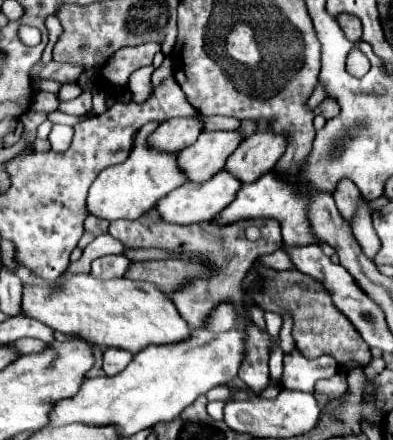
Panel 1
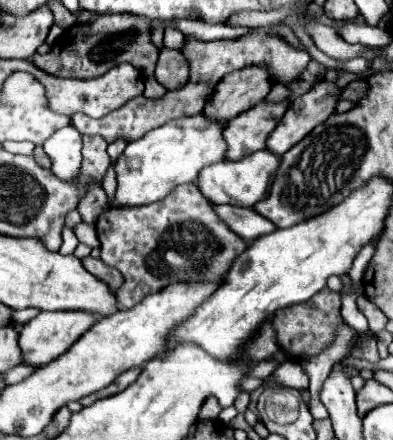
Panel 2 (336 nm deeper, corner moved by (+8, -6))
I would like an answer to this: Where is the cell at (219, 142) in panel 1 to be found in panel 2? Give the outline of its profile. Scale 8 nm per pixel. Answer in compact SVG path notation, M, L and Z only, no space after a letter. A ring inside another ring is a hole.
M266 100L228 120L224 126L224 140L228 142L226 160L240 160L258 150L264 150L268 134L276 128L288 106L288 100Z

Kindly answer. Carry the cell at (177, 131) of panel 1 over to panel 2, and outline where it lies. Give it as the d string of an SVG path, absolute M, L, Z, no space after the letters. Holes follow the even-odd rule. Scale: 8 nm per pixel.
M248 66L230 72L224 80L220 80L202 114L208 120L226 122L264 100L270 88L272 80L268 80L268 68L264 66Z

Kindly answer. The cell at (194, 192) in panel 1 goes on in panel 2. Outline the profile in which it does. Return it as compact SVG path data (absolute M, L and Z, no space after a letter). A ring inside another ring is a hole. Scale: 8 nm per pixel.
M260 150L244 160L222 160L204 168L198 176L198 188L214 204L234 204L234 206L254 206L264 200L272 188L276 168L280 166L282 156L272 154L270 150Z

